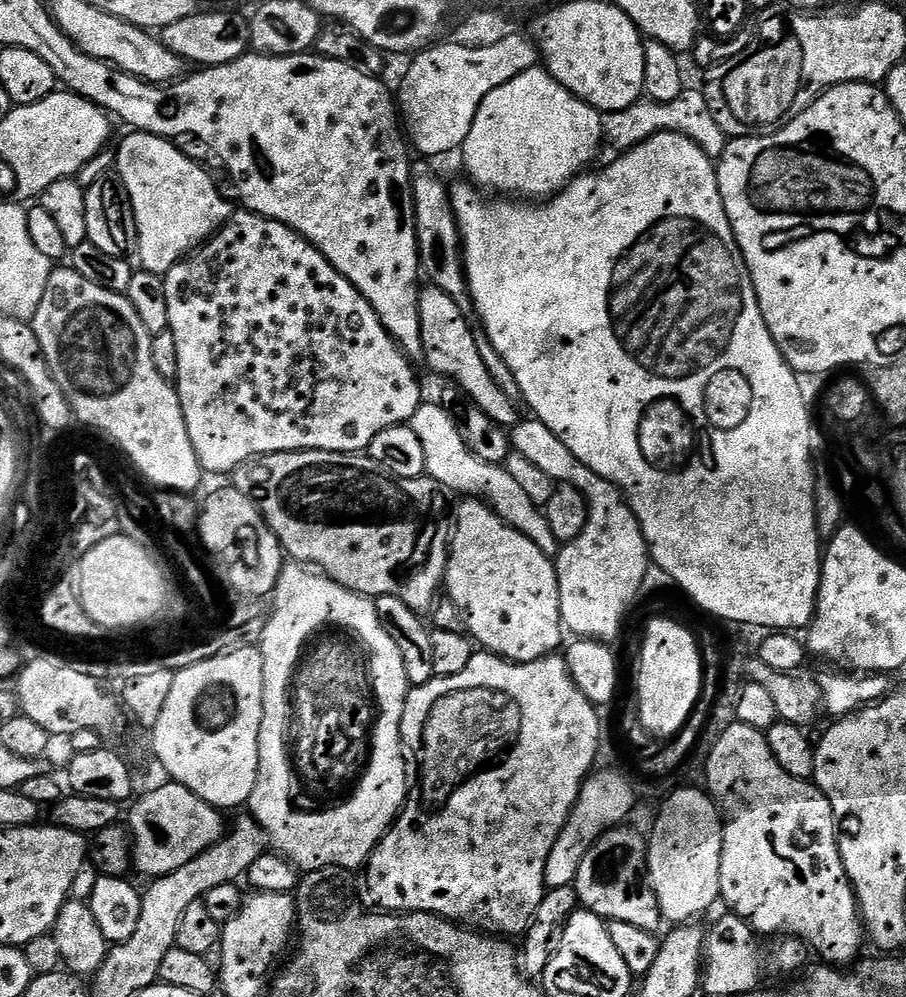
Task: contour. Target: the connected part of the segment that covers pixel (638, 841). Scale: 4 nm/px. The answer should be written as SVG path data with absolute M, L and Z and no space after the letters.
M628 827L612 828L590 846L586 858L582 858L578 866L574 885L576 898L587 911L603 916L605 921L630 922L630 926L656 932L662 917L658 898L648 880L648 845L643 835L640 837Z

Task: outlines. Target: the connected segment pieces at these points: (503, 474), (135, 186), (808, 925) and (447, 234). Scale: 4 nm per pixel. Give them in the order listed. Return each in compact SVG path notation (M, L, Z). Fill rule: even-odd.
M421 402L418 410L414 410L410 427L414 434L418 434L418 442L422 442L422 454L426 454L425 473L437 480L441 488L449 493L461 492L459 495L464 498L483 498L488 507L496 511L497 516L526 534L526 538L530 538L530 542L534 542L534 546L538 546L542 554L555 557L562 545L554 538L543 508L530 502L529 496L520 489L520 484L509 474L507 467L482 462L482 458L478 458L478 454L474 454L474 450L470 450L466 442L462 442L462 434L458 434L458 426L451 411L443 403Z
M135 130L127 133L129 136L125 138L120 144L120 149L115 149L115 163L114 172L119 180L126 186L126 194L130 198L130 206L134 210L134 222L136 223L136 250L135 255L140 256L139 267L146 272L153 272L159 276L163 276L164 273L169 272L179 260L184 259L185 256L189 255L193 250L200 247L201 244L206 240L211 240L213 236L219 232L220 228L232 217L234 208L233 205L228 205L228 200L223 196L222 193L216 189L216 184L212 181L212 176L203 168L200 164L195 164L190 157L184 152L179 152L175 148L171 139L163 136L155 136L154 134L146 134L145 132L137 132Z
M732 722L732 725L717 738L716 745L709 750L706 788L712 799L718 802L722 813L724 841L722 842L722 866L720 867L720 900L728 907L725 909L731 915L745 920L751 926L753 933L759 934L761 937L772 936L775 932L784 932L780 934L789 934L791 937L804 941L815 955L816 952L820 955L817 957L825 964L851 965L861 955L861 953L859 954L860 947L866 944L866 933L864 922L860 918L860 905L856 902L856 891L853 890L850 878L846 874L846 866L842 866L842 854L836 845L836 819L830 802L824 797L824 791L816 787L815 783L799 780L786 774L786 770L782 770L782 766L778 766L778 758L774 758L774 754L770 750L767 735L739 722Z
M418 160L412 166L412 209L416 212L416 249L420 255L420 270L426 277L427 283L438 290L446 290L454 302L458 302L458 310L469 318L476 316L476 307L472 304L472 296L468 292L468 276L464 273L464 245L460 243L460 231L456 215L452 209L452 198L449 185L431 168L431 163Z

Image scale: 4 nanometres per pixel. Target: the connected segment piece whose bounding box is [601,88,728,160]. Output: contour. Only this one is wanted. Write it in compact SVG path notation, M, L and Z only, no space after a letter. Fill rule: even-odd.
M686 88L682 94L671 102L658 103L655 100L641 98L634 106L626 107L624 110L607 112L601 117L603 124L603 141L622 152L629 150L634 145L641 144L648 137L656 133L672 132L680 133L690 138L694 143L713 160L718 160L724 153L728 137L720 126L714 121L710 113L709 103L701 89Z

